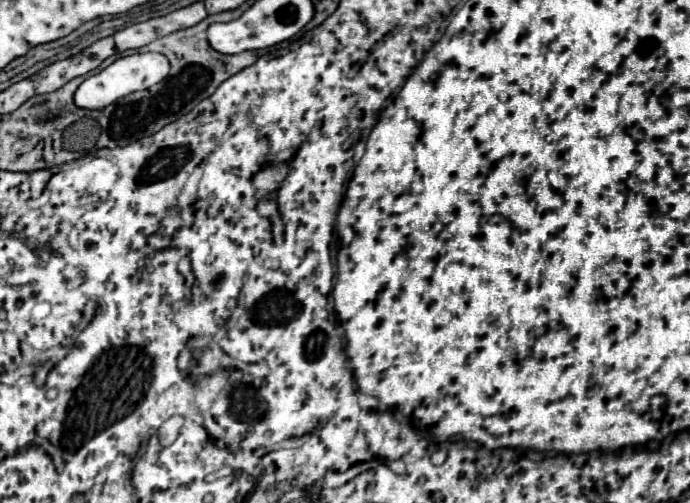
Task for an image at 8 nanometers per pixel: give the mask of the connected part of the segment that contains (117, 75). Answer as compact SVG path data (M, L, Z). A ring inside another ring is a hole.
M156 52L122 56L116 62L112 62L110 66L106 66L104 70L100 70L98 74L86 78L78 86L78 90L74 92L74 104L78 108L84 108L84 110L102 110L104 106L112 104L112 100L118 100L118 98L122 98L126 94L146 90L146 88L158 84L160 80L164 80L168 76L168 70L170 70L170 64L168 64L166 56L156 54Z

